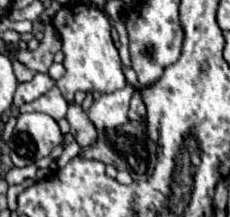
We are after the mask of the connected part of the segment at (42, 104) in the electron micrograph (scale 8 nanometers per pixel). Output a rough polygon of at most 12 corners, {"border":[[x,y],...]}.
{"border":[[54,86],[20,112],[44,112],[60,122],[68,102]]}

